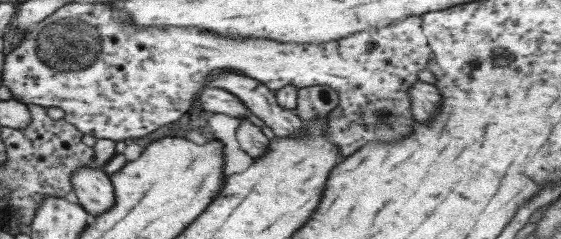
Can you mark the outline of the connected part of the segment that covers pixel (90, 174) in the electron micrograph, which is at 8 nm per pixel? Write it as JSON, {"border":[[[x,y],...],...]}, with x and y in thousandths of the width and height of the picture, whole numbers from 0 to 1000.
{"border":[[[146,695],[128,728],[127,757],[146,870],[164,904],[178,904],[178,887],[203,862],[203,795],[182,699]]]}

